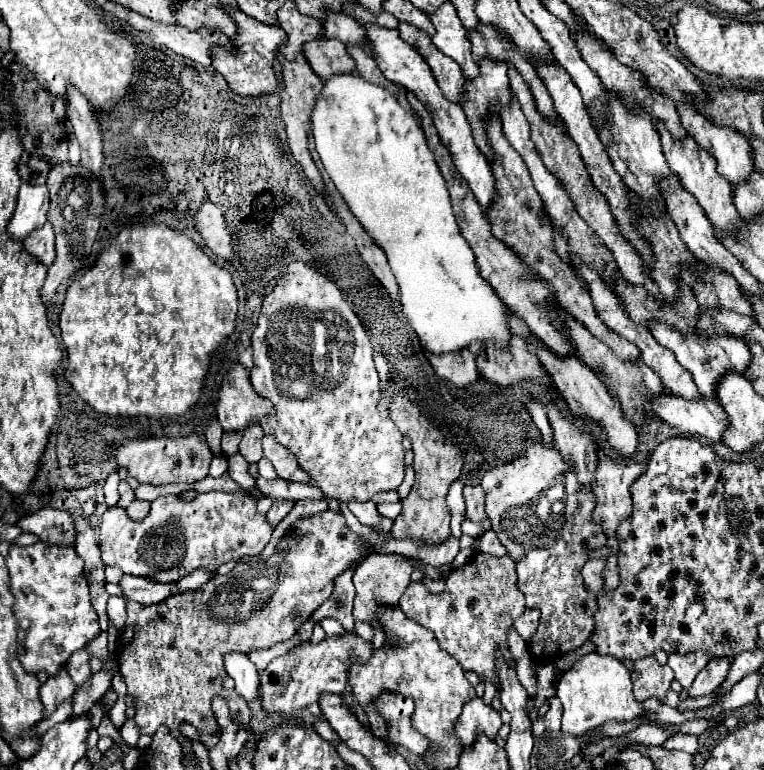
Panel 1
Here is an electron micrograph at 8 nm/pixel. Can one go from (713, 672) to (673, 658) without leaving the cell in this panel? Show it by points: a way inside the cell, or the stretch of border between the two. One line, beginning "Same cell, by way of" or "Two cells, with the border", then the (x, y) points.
Two cells, with the border (688, 690), (692, 686), (694, 679), (698, 676), (698, 673), (704, 669), (711, 658)

